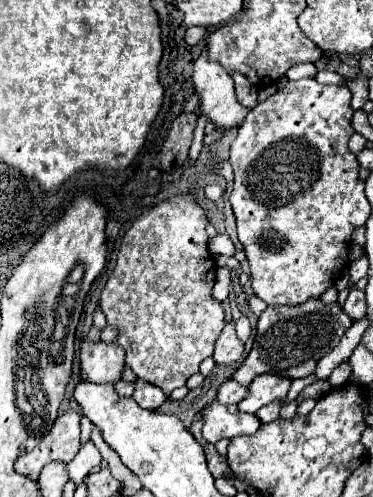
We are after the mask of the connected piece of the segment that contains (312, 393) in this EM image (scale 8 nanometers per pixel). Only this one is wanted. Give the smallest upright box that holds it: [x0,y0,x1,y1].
[297,380,332,403]

